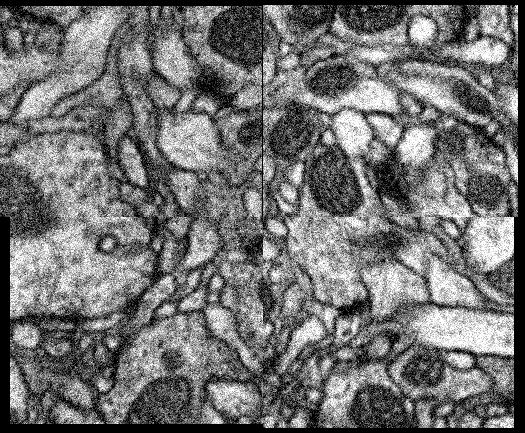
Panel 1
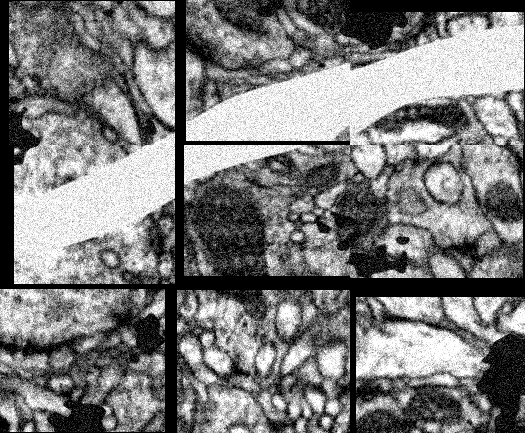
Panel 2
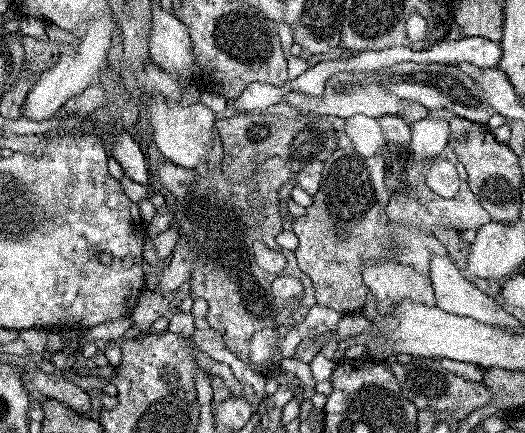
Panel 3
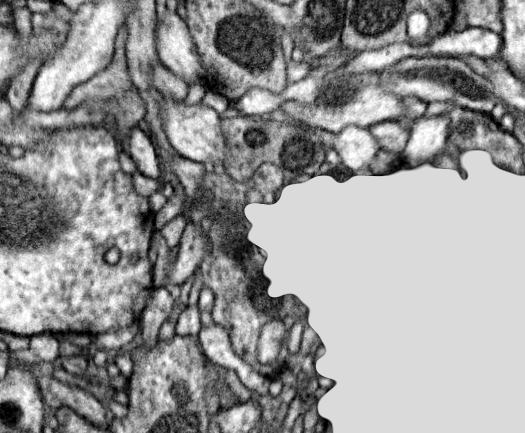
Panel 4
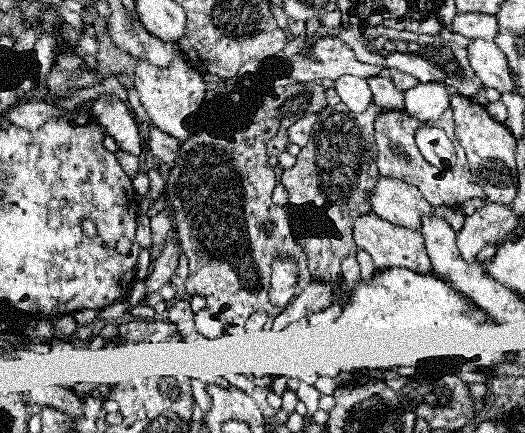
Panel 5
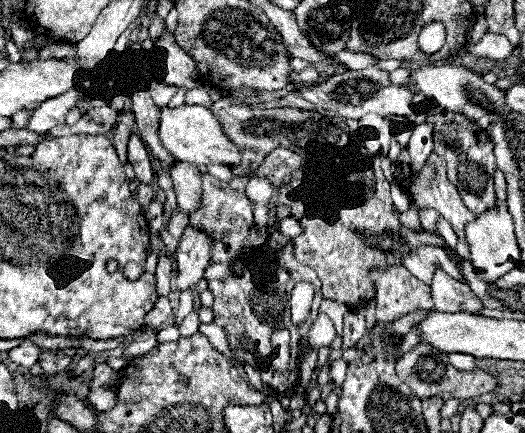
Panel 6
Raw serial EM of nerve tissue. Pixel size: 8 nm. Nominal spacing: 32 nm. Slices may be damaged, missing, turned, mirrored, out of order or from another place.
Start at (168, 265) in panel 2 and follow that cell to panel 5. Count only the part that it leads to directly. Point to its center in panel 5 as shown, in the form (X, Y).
(144, 237)

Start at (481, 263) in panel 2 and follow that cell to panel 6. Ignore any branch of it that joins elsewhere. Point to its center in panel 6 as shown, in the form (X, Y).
(493, 246)

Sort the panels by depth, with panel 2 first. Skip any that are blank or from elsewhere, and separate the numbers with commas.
2, 5, 3, 4, 1, 6

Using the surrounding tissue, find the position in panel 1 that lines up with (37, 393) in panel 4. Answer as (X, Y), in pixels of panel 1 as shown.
(21, 380)

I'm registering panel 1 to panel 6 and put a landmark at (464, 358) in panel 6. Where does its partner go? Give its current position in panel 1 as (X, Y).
(461, 355)

